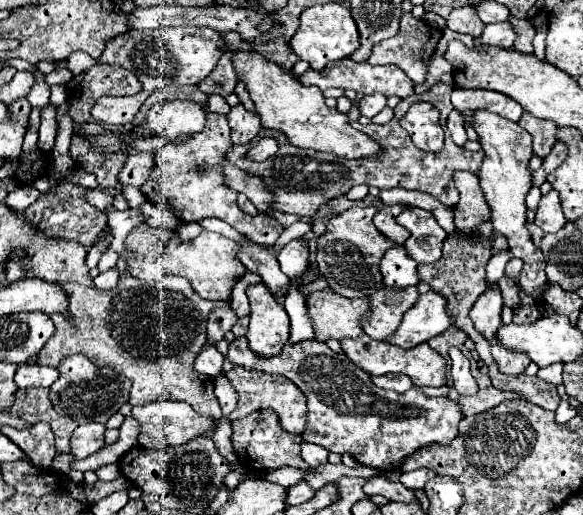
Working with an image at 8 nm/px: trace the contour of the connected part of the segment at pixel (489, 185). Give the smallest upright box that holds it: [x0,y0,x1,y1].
[472,110,546,298]

